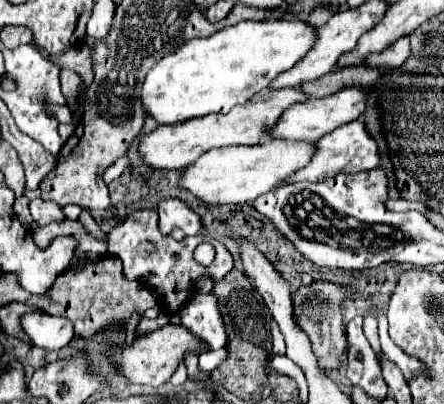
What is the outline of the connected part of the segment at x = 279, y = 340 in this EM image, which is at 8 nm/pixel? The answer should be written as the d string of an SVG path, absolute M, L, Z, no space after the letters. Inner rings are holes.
M273 321L271 323L271 335L272 335L272 355L284 355L286 352L286 345L281 334L279 327Z

